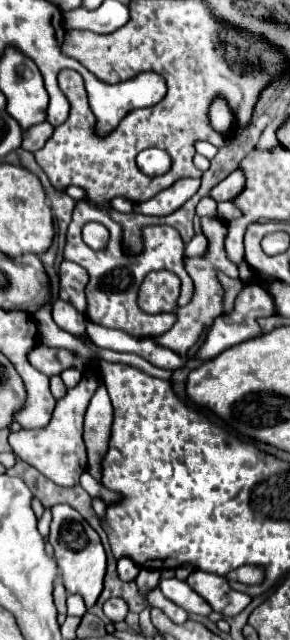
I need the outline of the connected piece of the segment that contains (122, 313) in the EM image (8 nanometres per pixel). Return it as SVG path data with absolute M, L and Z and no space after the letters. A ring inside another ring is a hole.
M79 201L75 205L75 211L73 211L73 221L69 224L67 239L75 239L75 241L67 241L63 257L89 271L91 279L85 287L85 295L87 295L87 313L85 315L87 315L89 321L93 321L97 325L121 329L121 331L127 331L129 335L135 335L135 337L159 337L173 327L173 321L177 321L177 317L173 313L149 315L149 313L141 311L141 307L137 305L139 287L141 287L141 283L143 283L143 279L149 271L169 269L169 271L179 275L179 279L181 279L181 301L179 301L179 305L187 305L189 299L193 297L193 281L183 267L185 245L183 245L179 233L169 225L145 227L143 229L143 243L145 243L143 251L139 255L127 255L125 249L123 249L123 243L121 243L121 227L111 219L107 209L97 207L93 203L87 203L87 201ZM87 221L101 221L109 229L111 239L109 239L109 245L105 249L91 251L89 247L85 247L81 232Z

